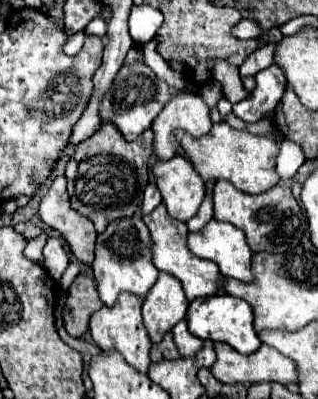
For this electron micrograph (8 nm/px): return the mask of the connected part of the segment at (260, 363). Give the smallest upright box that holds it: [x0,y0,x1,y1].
[211,342,297,382]

